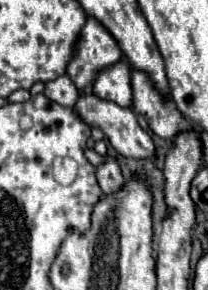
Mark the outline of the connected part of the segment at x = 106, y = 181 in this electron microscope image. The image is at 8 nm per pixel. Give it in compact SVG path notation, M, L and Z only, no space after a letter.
M109 157L103 165L97 167L97 181L99 181L103 193L107 193L107 195L117 193L123 187L123 183L125 183L123 175L121 175L121 169L113 157Z

